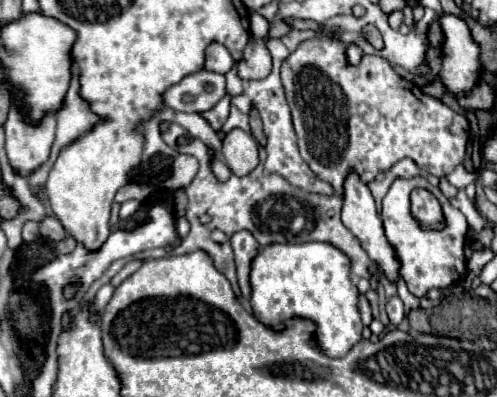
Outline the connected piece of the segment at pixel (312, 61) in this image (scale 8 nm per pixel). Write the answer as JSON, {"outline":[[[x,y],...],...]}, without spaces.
{"outline":[[[310,38],[300,42],[298,48],[284,60],[282,86],[292,110],[292,122],[304,162],[320,180],[330,182],[338,194],[342,194],[342,182],[350,168],[356,168],[364,182],[372,182],[378,174],[390,170],[392,164],[408,156],[420,168],[444,178],[464,160],[468,144],[468,120],[436,98],[432,98],[432,106],[428,106],[420,98],[426,94],[420,88],[416,92],[414,84],[406,84],[406,80],[396,74],[392,64],[378,54],[364,56],[360,66],[348,68],[344,64],[344,44],[340,40]]]}

